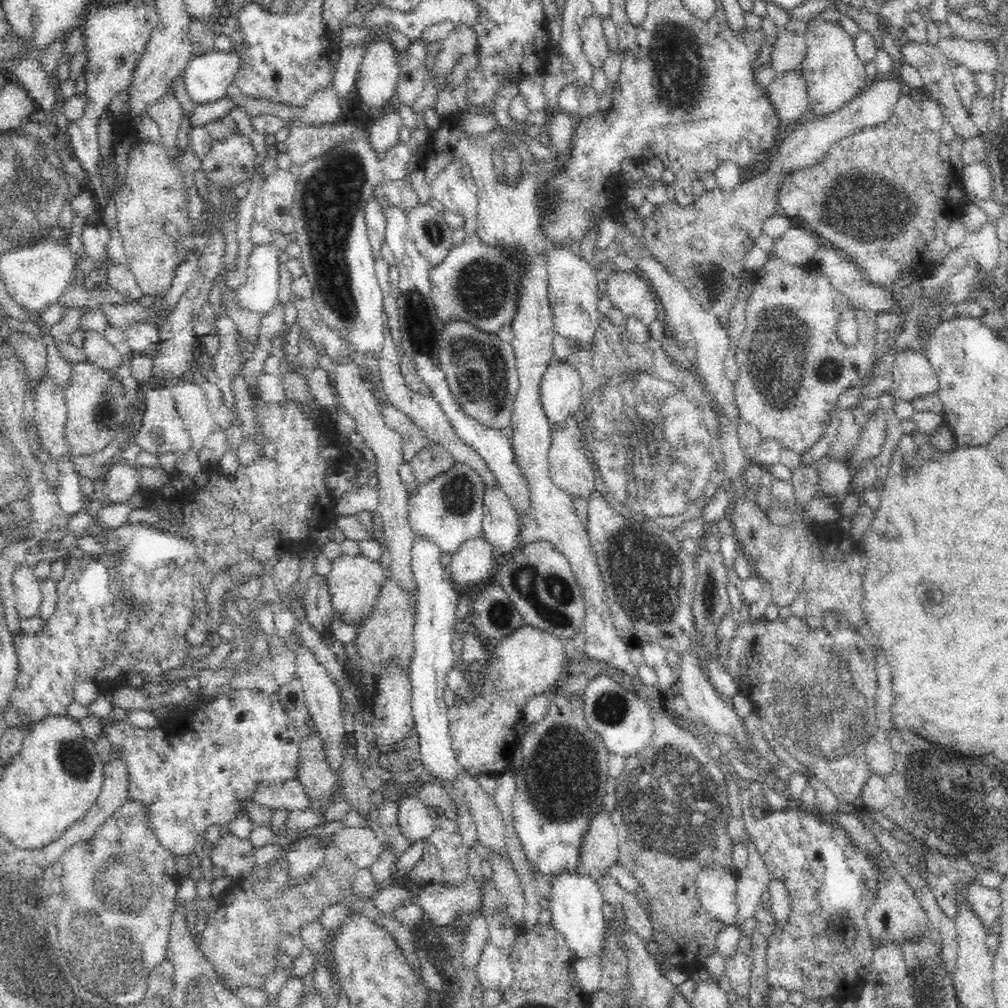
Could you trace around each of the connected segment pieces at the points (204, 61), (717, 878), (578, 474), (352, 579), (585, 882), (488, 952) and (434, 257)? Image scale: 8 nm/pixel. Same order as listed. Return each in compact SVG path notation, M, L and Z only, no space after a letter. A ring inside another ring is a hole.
M215 50L190 60L182 72L182 79L192 102L196 105L214 104L224 98L239 64L240 57L234 50Z
M721 865L704 866L696 874L696 892L701 907L724 926L734 925L738 884L737 874Z
M570 415L560 423L550 423L551 446L549 450L549 471L552 482L571 496L587 500L589 494L598 489L595 484L596 470L586 456L581 430L575 415Z
M341 555L327 564L324 571L330 587L331 604L338 615L348 621L357 621L371 614L378 602L381 585L386 580L384 569L379 561L362 555Z
M575 873L560 876L550 886L549 908L552 925L564 935L566 946L573 951L576 960L593 958L593 960L599 960L599 965L603 968L610 954L606 953L604 932L607 924L601 911L605 901L600 887L592 879L580 877Z
M491 942L484 946L482 960L476 968L477 982L483 989L495 990L504 995L510 988L513 977L513 966L509 957L500 952L500 949Z
M418 204L406 215L418 253L431 267L437 266L454 247L453 229L444 220L445 212L436 211L429 204Z

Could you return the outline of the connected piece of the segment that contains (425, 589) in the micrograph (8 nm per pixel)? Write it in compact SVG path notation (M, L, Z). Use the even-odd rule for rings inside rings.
M416 539L414 546L412 546L412 569L414 569L414 577L416 577L416 583L418 583L418 616L414 621L414 660L412 660L412 666L410 666L411 680L411 711L413 714L413 720L415 727L418 729L418 733L421 737L422 755L423 755L423 767L430 771L430 774L440 782L450 782L452 778L456 778L456 774L460 772L460 766L456 760L456 754L451 746L450 735L450 721L448 720L448 706L446 706L446 700L444 700L444 688L446 688L446 676L448 672L455 668L457 649L454 647L453 638L453 626L456 624L456 599L460 592L456 591L444 571L441 560L442 554L435 544L423 539Z

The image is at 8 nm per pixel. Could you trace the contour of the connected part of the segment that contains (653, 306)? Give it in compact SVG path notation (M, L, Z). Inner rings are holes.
M635 271L613 272L609 275L607 294L612 306L628 318L644 325L662 318L658 298L647 282Z

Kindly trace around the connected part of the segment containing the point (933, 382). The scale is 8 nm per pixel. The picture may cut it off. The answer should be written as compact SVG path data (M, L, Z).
M901 350L895 353L889 394L894 400L911 401L940 388L936 373L919 350Z

